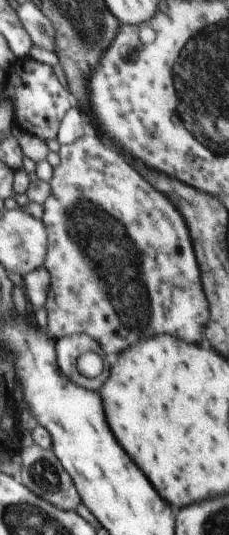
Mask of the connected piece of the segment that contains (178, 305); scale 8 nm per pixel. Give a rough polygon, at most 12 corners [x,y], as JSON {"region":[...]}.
{"region":[[94,132],[41,220],[54,340],[205,337],[187,223]]}

